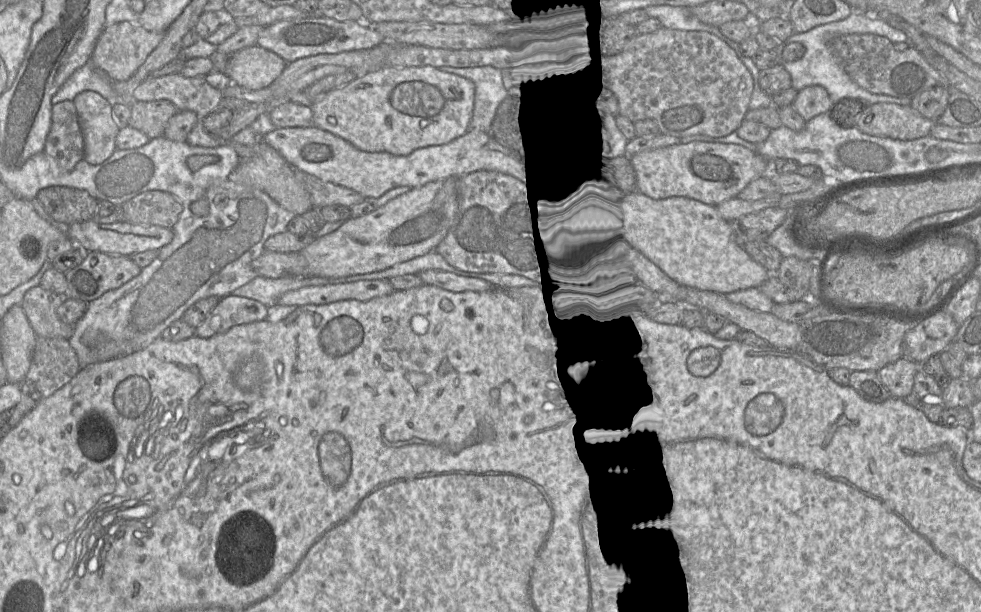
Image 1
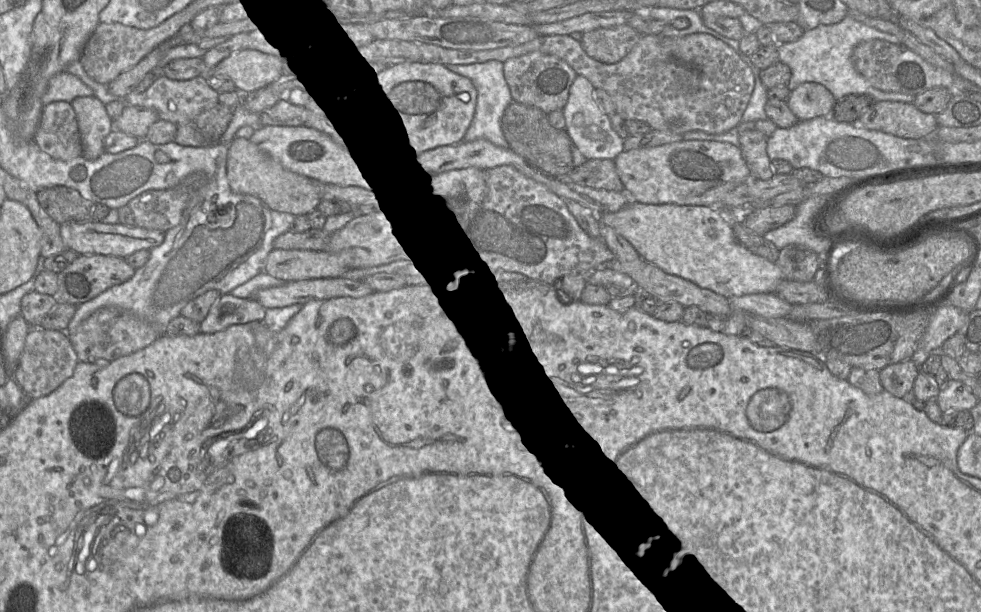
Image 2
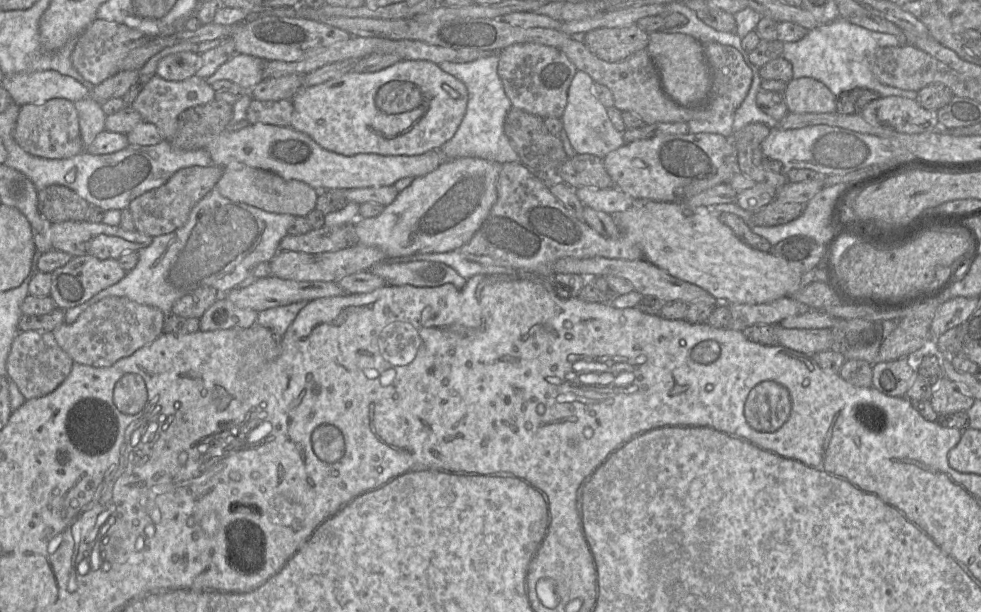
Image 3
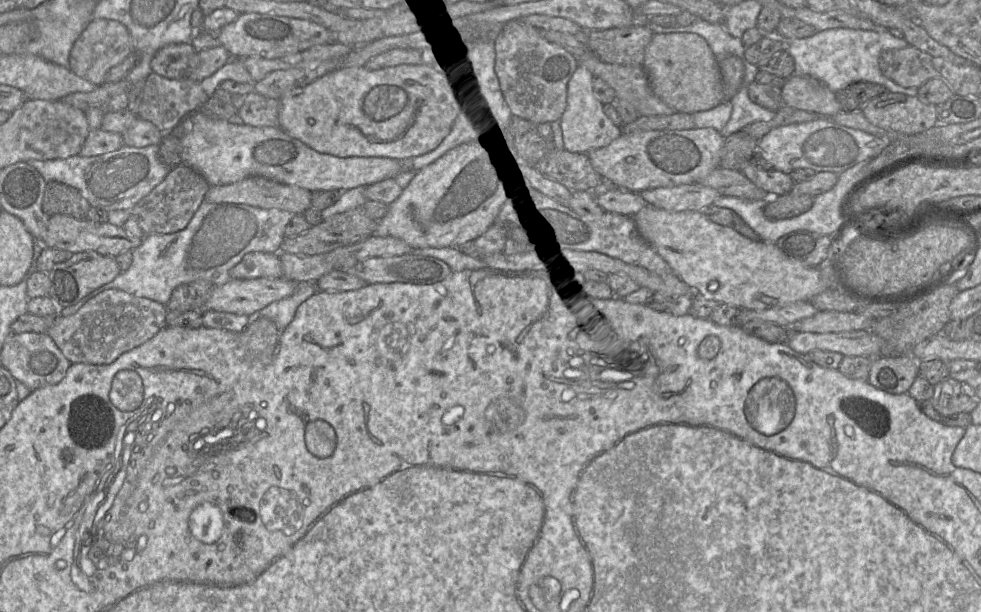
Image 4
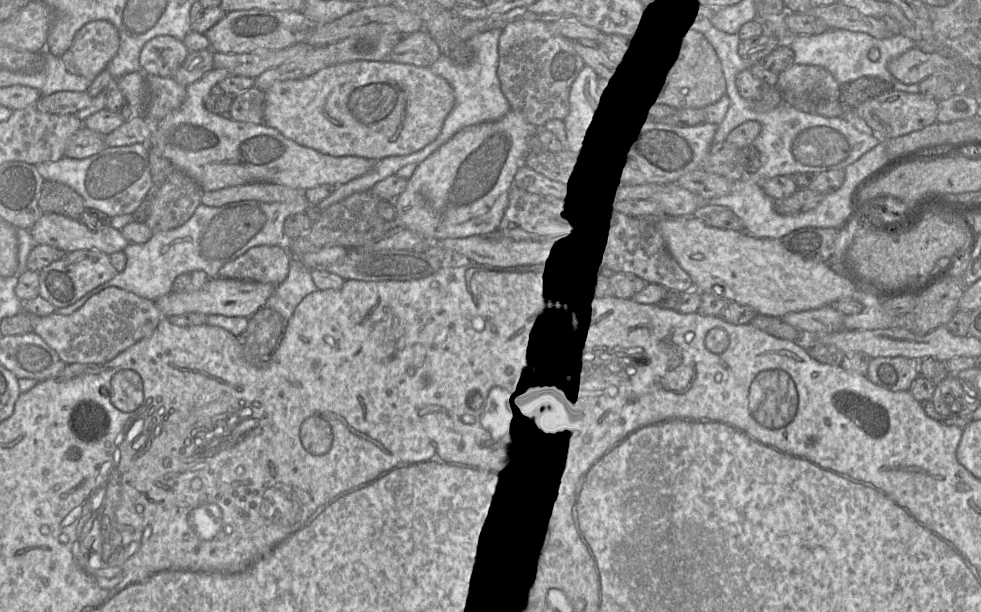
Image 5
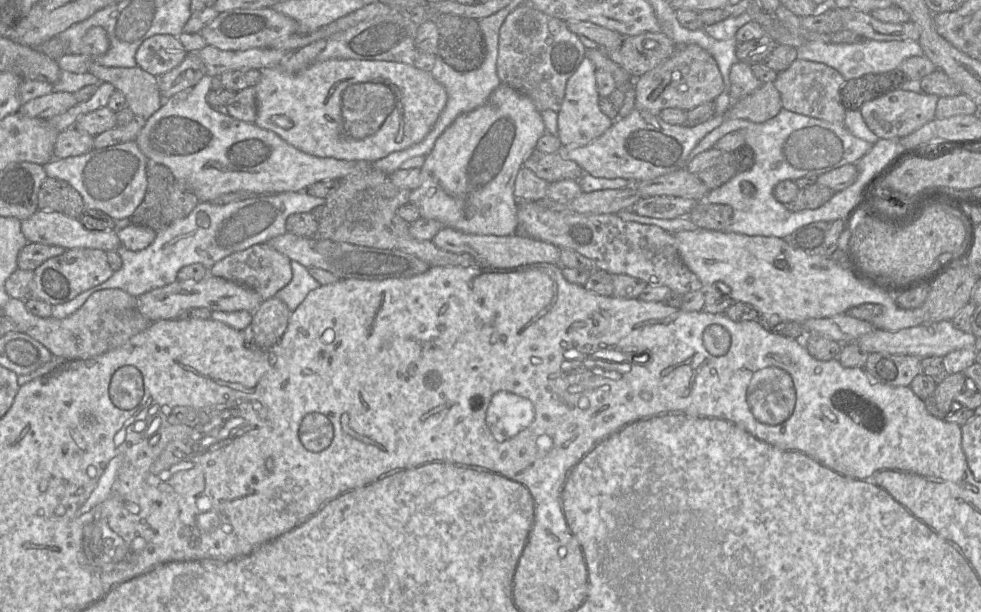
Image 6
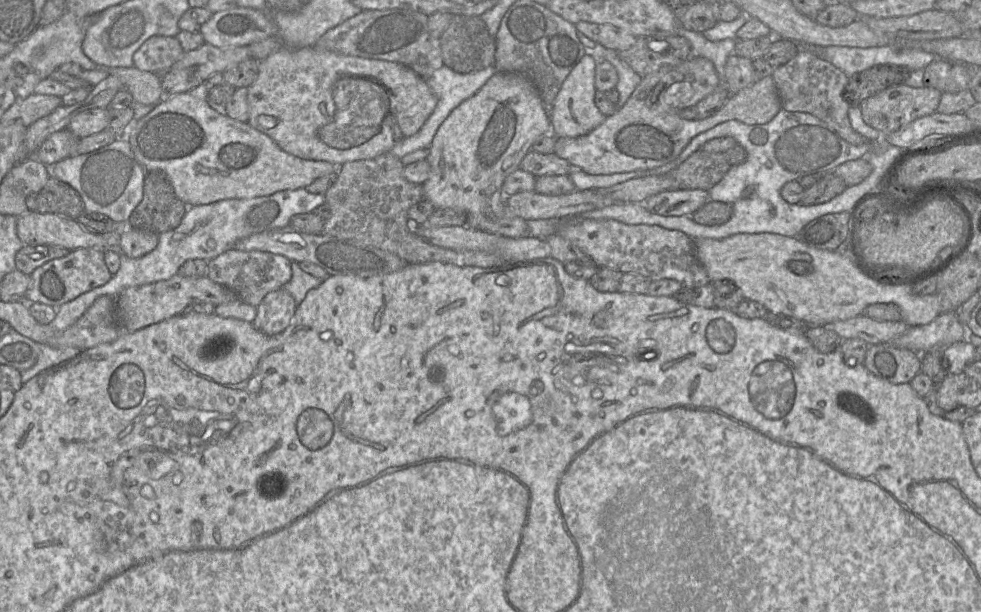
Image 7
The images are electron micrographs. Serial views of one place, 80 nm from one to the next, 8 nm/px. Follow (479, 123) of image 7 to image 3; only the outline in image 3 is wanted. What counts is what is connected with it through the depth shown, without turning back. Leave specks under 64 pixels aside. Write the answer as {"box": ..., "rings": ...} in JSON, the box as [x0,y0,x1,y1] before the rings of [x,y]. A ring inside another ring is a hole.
{"box":[355,157,501,258],"rings":[[[477,157],[447,160],[429,174],[415,178],[377,217],[358,218],[355,222],[358,244],[375,246],[381,249],[387,258],[459,250],[480,228],[497,199],[497,179],[501,165]]]}

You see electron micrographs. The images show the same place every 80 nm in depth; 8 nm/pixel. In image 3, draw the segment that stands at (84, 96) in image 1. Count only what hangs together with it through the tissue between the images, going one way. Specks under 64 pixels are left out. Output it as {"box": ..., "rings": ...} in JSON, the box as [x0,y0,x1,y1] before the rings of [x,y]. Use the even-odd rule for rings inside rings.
{"box":[74,97,107,151],"rings":[[[89,97],[78,100],[74,104],[78,113],[80,134],[85,151],[96,136],[105,130],[107,116],[102,109],[102,105]]]}

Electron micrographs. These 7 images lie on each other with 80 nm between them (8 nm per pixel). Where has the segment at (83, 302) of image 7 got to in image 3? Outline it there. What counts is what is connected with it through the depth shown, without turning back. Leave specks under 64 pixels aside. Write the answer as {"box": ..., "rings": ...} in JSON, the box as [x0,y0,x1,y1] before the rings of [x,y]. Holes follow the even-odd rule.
{"box":[65,187,294,323],"rings":[[[214,187],[193,207],[182,227],[154,237],[149,246],[137,251],[137,265],[119,282],[101,290],[88,301],[66,309],[65,323],[73,323],[89,306],[109,296],[125,297],[139,304],[156,307],[167,315],[172,314],[172,307],[177,300],[199,287],[213,287],[222,295],[236,287],[249,286],[257,280],[251,276],[255,267],[262,262],[270,262],[280,251],[280,242],[288,234],[294,218],[291,214],[272,213],[242,202],[231,201]]]}

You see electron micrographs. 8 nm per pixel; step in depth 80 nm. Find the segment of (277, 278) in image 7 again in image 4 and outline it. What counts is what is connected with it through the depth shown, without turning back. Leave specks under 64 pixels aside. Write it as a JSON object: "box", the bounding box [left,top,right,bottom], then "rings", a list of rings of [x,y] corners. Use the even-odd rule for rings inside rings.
{"box":[229,252,282,279],"rings":[[[251,252],[229,272],[232,279],[282,278],[280,253]]]}

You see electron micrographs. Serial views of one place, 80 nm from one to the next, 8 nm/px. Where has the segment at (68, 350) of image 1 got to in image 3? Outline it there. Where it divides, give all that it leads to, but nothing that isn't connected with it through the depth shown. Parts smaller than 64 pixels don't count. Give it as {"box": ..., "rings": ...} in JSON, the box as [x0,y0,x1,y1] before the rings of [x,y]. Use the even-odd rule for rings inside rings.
{"box":[6,331,74,400],"rings":[[[21,331],[15,336],[9,351],[6,370],[26,400],[53,392],[70,374],[74,361],[63,351],[52,332]]]}

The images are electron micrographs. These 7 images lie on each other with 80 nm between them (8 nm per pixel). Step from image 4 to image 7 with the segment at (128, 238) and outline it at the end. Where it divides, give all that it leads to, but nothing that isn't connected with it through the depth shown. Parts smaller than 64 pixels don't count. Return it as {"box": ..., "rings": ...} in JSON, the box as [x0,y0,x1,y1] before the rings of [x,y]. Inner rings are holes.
{"box":[17,211,106,250],"rings":[[[31,211],[17,217],[17,235],[24,245],[57,245],[68,250],[106,249],[105,236],[86,232],[76,219]]]}

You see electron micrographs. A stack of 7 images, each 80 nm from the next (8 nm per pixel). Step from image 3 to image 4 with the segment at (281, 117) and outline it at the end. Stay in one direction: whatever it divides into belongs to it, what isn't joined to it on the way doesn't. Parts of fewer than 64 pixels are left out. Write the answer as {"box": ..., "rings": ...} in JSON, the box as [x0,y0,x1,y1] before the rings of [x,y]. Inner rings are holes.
{"box":[237,90,279,126],"rings":[[[252,90],[244,96],[237,115],[251,126],[279,126],[279,99],[260,95]]]}

